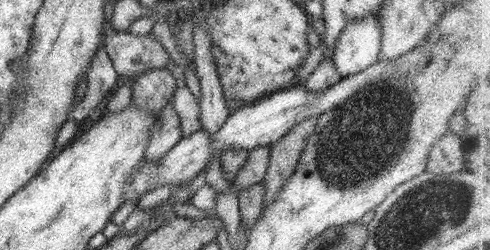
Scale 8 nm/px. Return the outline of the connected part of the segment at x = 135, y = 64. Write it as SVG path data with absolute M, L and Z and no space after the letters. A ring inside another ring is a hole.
M110 23L104 24L104 50L120 78L136 78L148 69L166 68L171 58L152 32L138 37L129 31L115 31Z

